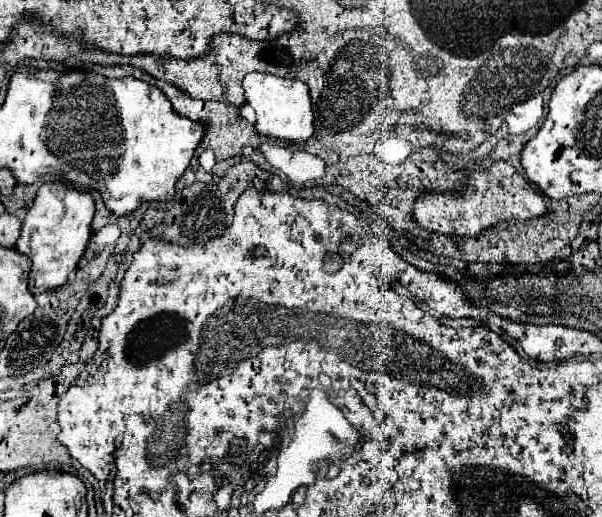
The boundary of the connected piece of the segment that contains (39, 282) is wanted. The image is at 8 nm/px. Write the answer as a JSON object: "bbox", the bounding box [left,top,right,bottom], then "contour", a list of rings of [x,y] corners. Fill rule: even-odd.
{"bbox":[16,181,94,295],"contour":[[[48,181],[38,189],[34,205],[28,209],[28,213],[24,217],[22,233],[16,243],[16,251],[20,251],[22,255],[26,255],[32,261],[32,289],[30,291],[34,295],[52,290],[54,287],[62,287],[68,281],[68,275],[78,267],[78,261],[86,251],[88,239],[90,239],[92,217],[94,217],[94,199],[90,193],[78,191],[78,189],[74,189],[66,183],[58,183],[58,181]]]}

